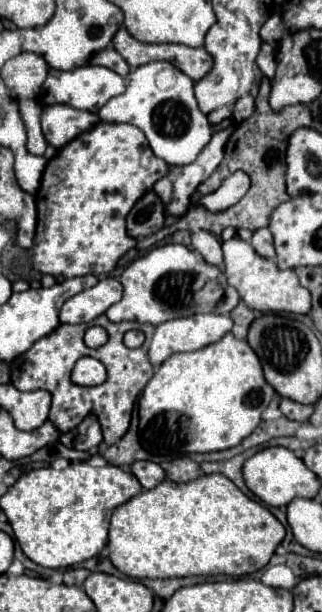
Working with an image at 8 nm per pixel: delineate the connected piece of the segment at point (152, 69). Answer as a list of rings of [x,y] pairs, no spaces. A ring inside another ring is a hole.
[[[149,62],[137,66],[125,76],[127,90],[115,98],[111,98],[97,114],[103,122],[127,122],[141,128],[149,140],[153,154],[165,160],[169,166],[185,166],[197,160],[201,150],[209,144],[215,132],[221,132],[233,124],[233,118],[223,120],[221,124],[211,124],[207,116],[199,110],[197,100],[193,96],[193,80],[177,70],[171,62]],[[161,70],[173,70],[177,82],[169,90],[159,90],[155,86],[155,74]]]

